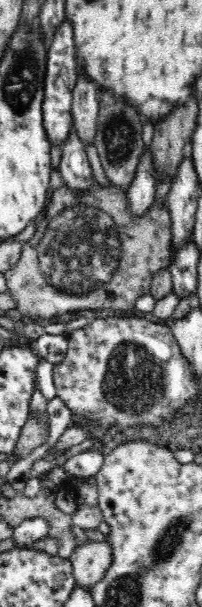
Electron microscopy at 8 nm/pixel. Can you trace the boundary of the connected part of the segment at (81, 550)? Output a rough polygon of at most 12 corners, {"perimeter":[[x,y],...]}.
{"perimeter":[[108,536],[77,543],[69,561],[76,584],[90,591],[112,562]]}

